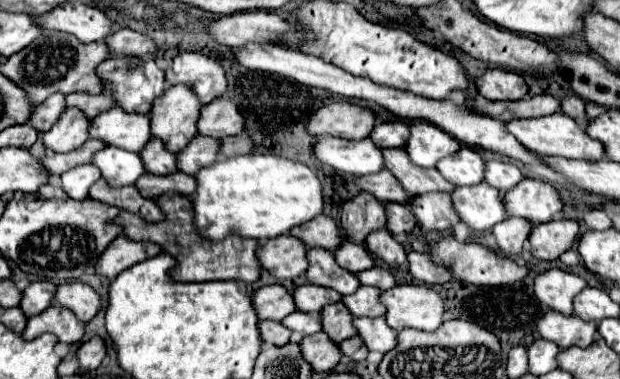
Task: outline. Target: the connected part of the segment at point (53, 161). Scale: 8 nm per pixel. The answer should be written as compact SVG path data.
M89 139L87 143L83 143L83 147L79 147L75 151L69 151L69 153L63 153L63 155L61 153L51 153L51 155L43 157L41 159L41 165L47 169L47 173L51 177L57 179L61 173L65 173L65 171L69 171L69 169L73 169L77 165L89 163L89 159L93 157L91 153L93 151L99 151L103 147L105 147L103 143L99 143L95 139Z

